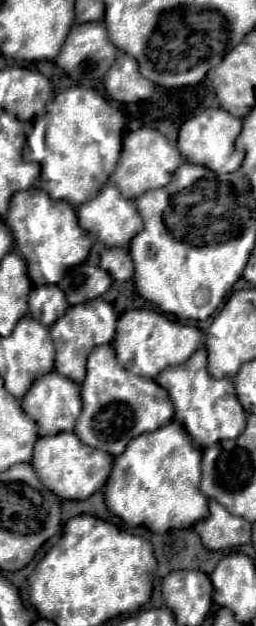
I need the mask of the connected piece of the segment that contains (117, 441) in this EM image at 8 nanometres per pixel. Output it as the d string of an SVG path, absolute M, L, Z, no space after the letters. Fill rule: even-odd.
M111 344L93 348L87 358L87 376L81 384L83 412L77 420L75 434L81 442L119 456L127 442L143 432L153 432L173 420L173 404L169 394L153 380L139 378L117 364Z

